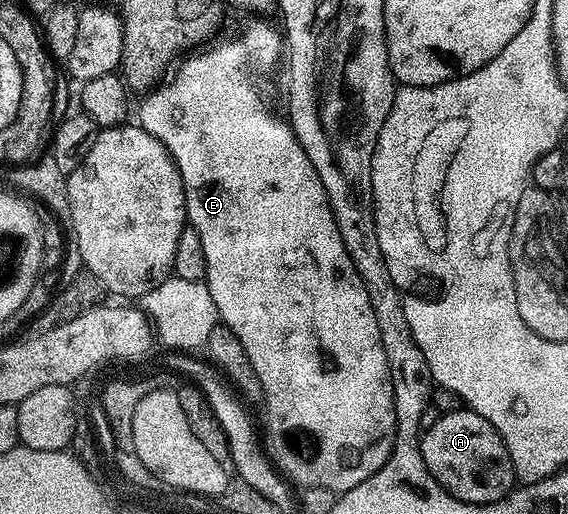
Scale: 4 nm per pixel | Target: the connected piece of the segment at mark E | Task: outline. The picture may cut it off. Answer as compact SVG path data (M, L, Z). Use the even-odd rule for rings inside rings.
M251 17L240 35L223 39L220 43L212 42L188 54L174 68L175 76L173 71L170 78L142 96L143 104L139 107L137 123L157 141L161 141L177 165L185 193L183 208L187 211L186 222L194 227L205 249L205 282L216 305L216 313L222 326L230 329L241 341L245 357L249 357L249 365L253 365L253 373L257 373L257 381L261 381L262 402L267 403L267 431L271 434L271 447L275 450L273 459L278 470L292 484L300 483L300 488L320 486L321 489L342 493L373 477L373 473L377 473L377 469L381 469L381 465L385 465L391 456L397 426L393 409L393 385L389 377L389 361L385 361L385 349L381 346L381 329L377 329L377 317L373 313L373 305L369 305L369 293L365 293L361 277L345 249L345 241L341 241L341 233L337 233L337 221L327 200L325 185L321 185L317 169L313 169L313 161L309 161L290 122L271 108L271 83L267 80L267 74L271 67L278 65L279 54L282 51L284 54L285 39L277 27L275 32L274 25L267 22L271 21L263 17Z

